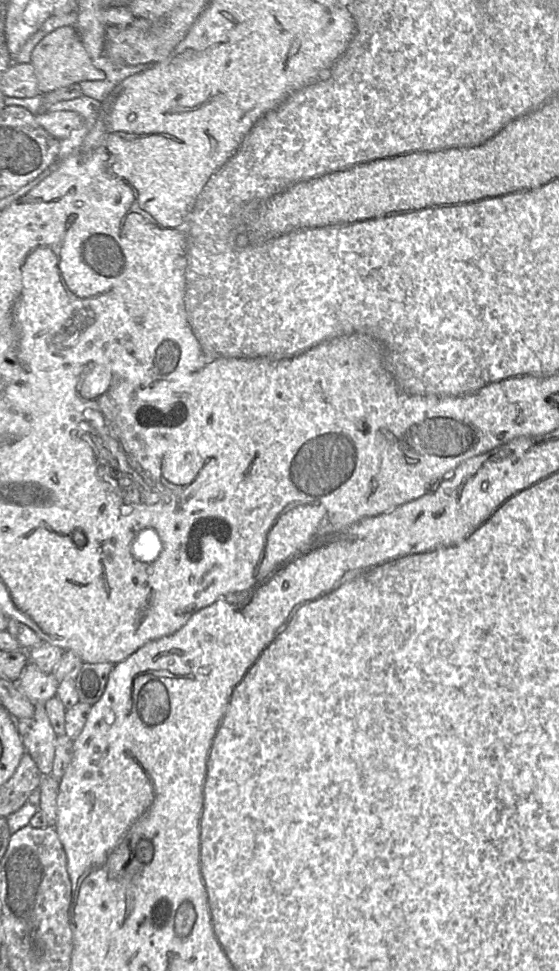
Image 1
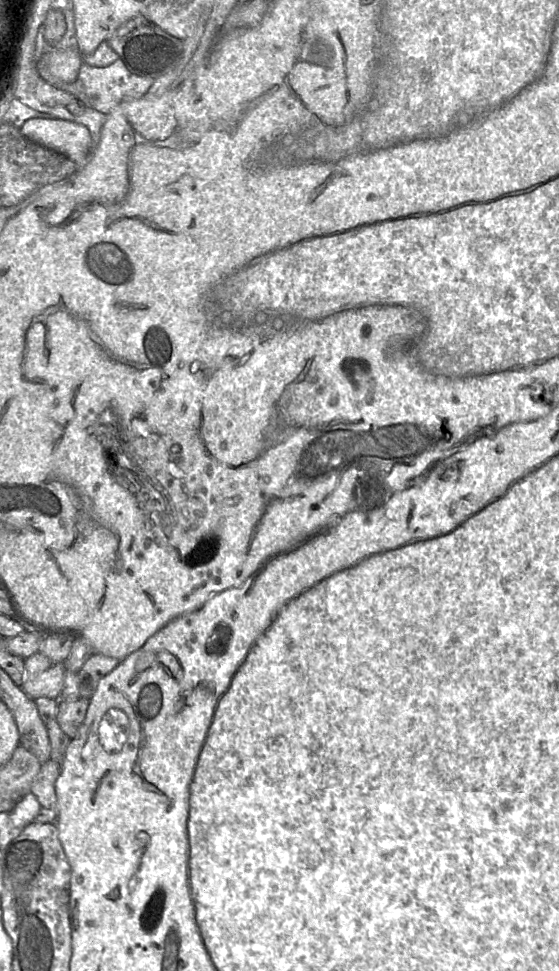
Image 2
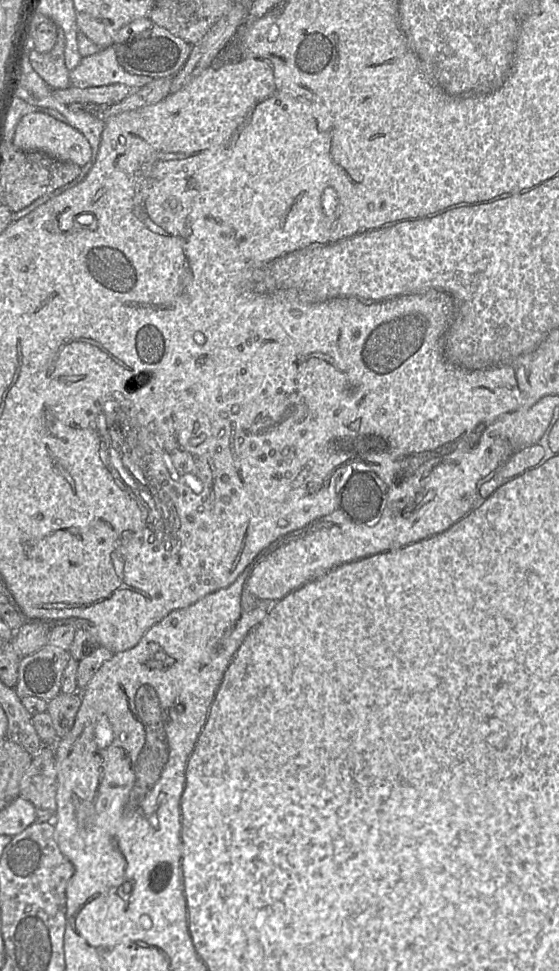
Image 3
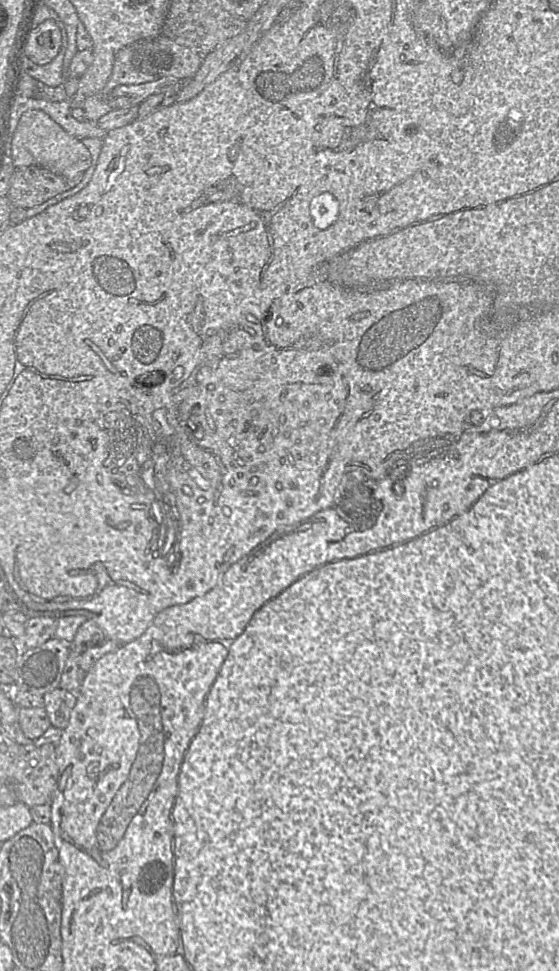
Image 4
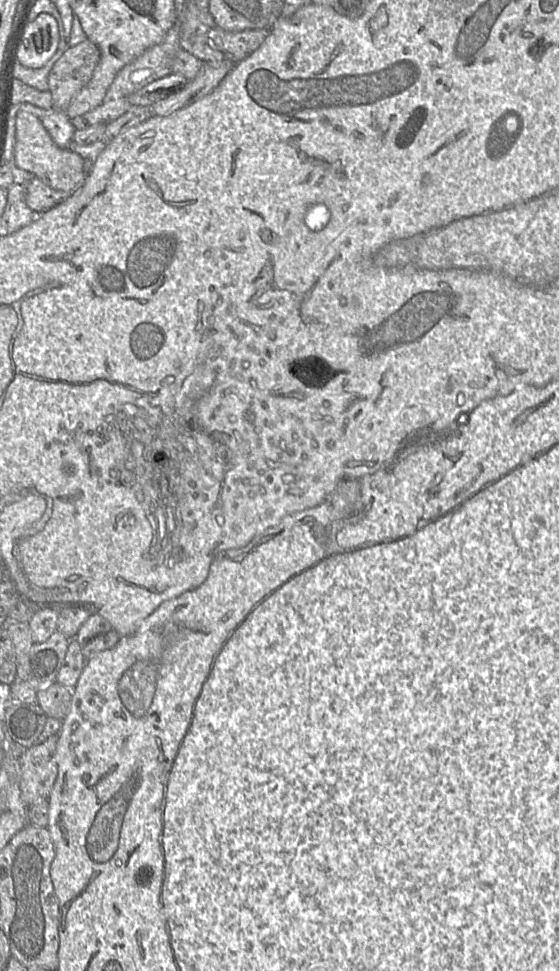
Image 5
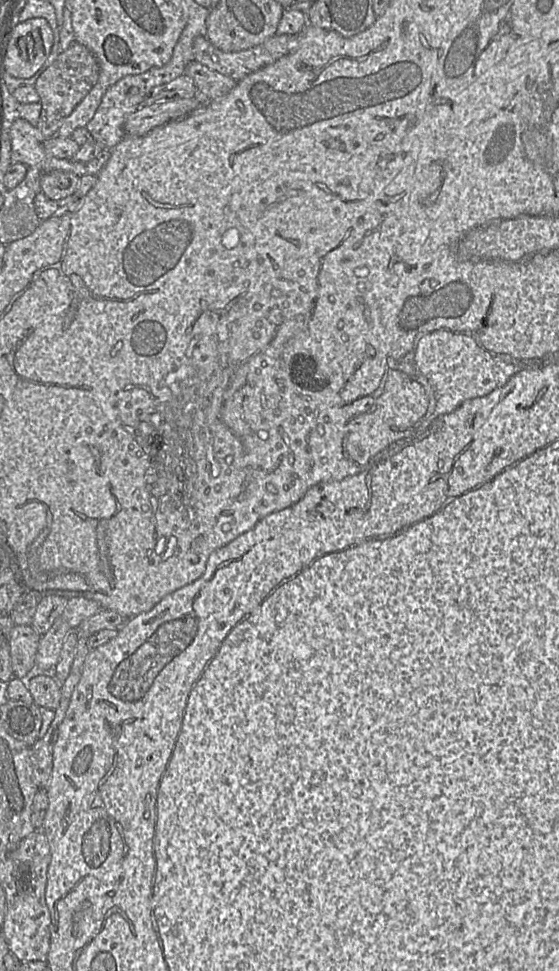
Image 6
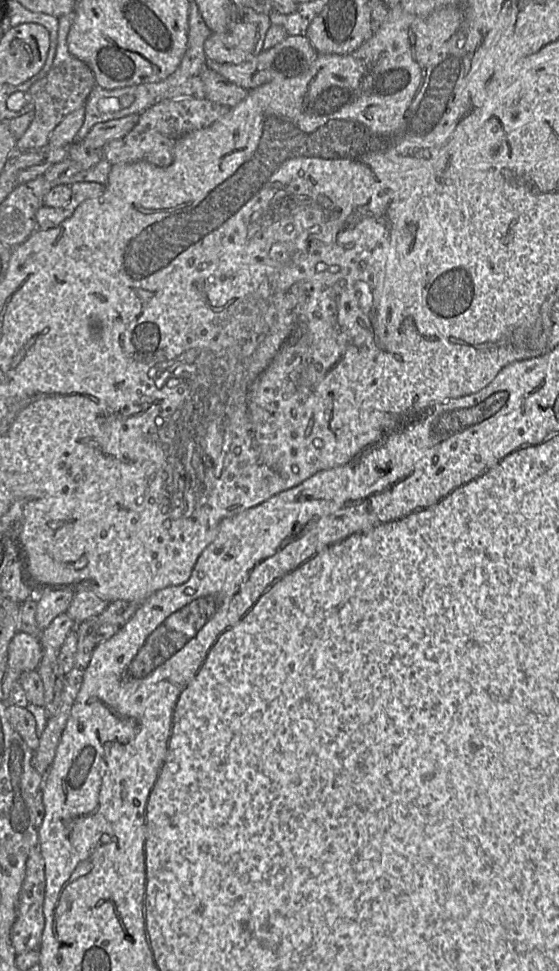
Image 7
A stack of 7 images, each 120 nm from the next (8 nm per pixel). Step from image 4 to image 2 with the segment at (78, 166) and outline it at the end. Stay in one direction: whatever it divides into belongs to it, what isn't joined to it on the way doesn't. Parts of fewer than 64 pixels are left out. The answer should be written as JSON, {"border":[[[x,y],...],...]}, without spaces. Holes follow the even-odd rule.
{"border":[[[34,117],[25,121],[20,131],[28,140],[69,158],[90,154],[91,135],[88,128],[73,121]]]}

